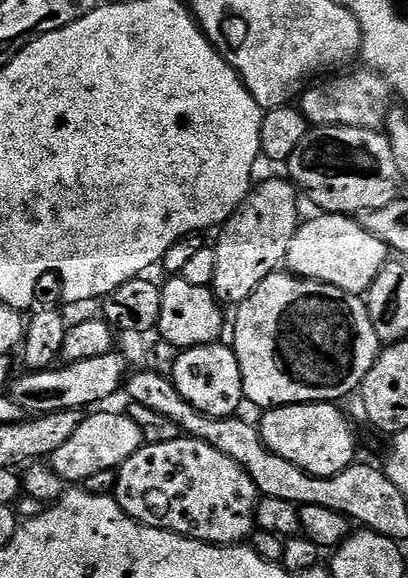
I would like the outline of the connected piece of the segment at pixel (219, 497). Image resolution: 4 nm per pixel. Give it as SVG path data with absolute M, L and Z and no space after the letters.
M182 436L178 440L169 440L167 444L145 444L120 465L114 477L116 502L135 522L144 526L169 530L199 542L209 542L211 546L247 543L252 530L257 529L256 506L262 495L254 480L250 480L250 472L246 472L238 460L230 460L230 456L197 438Z

